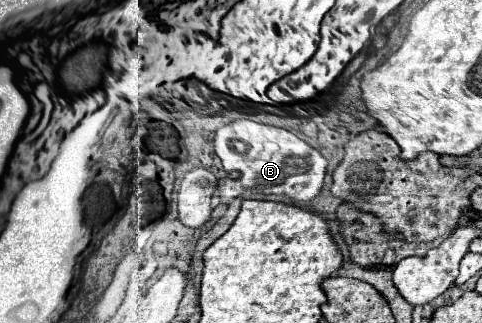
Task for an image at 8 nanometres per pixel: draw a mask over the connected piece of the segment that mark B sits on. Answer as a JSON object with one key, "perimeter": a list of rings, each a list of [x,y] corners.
{"perimeter":[[[237,119],[217,129],[215,151],[223,163],[223,169],[227,171],[225,179],[219,183],[221,203],[231,203],[235,197],[269,193],[287,195],[295,201],[307,203],[323,187],[327,169],[325,157],[287,129]]]}

